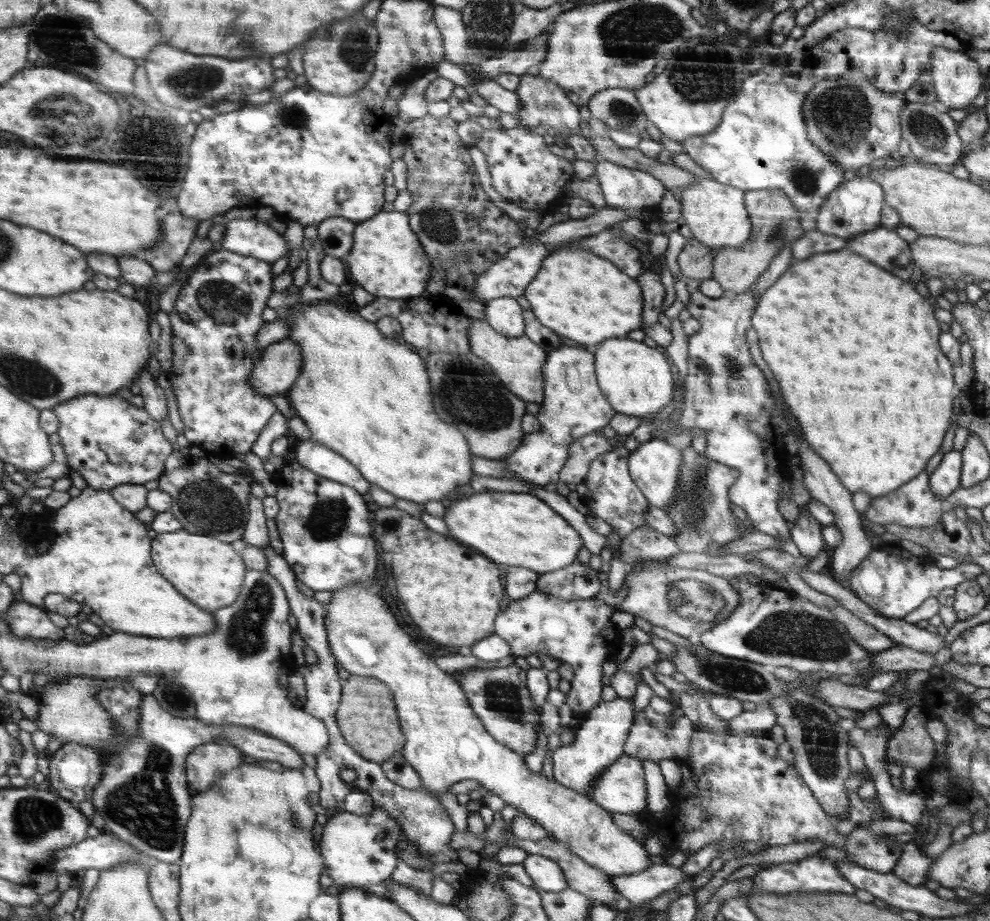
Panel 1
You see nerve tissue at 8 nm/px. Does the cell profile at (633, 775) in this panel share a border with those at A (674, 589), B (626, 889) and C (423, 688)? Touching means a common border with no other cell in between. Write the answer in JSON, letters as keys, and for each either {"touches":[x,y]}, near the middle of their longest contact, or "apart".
{"A":"apart","B":"apart","C":{"touches":[598,804]}}

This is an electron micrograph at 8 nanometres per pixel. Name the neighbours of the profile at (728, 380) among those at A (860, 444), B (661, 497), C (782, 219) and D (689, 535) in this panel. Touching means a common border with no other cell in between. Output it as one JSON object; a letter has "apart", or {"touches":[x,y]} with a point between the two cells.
{"A":{"touches":[755,307]},"B":{"touches":[649,439]},"C":{"touches":[736,293]},"D":{"touches":[725,465]}}

